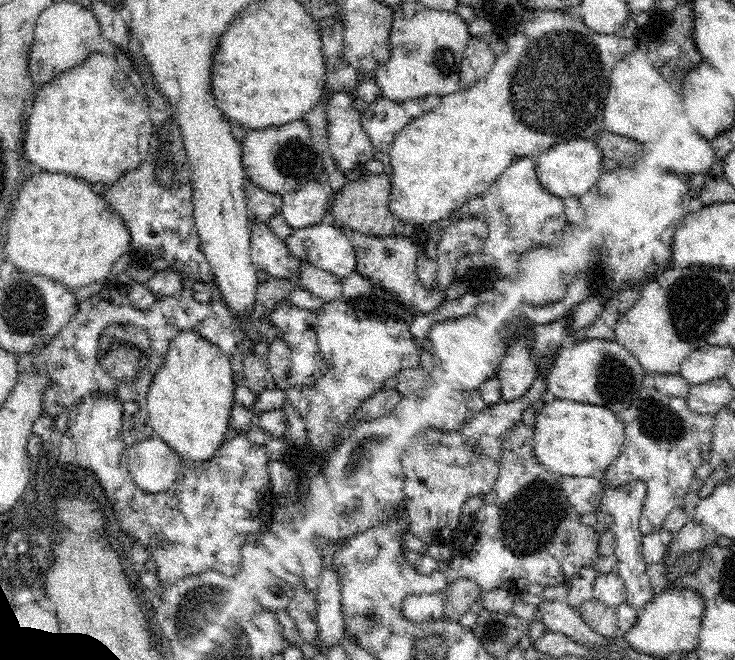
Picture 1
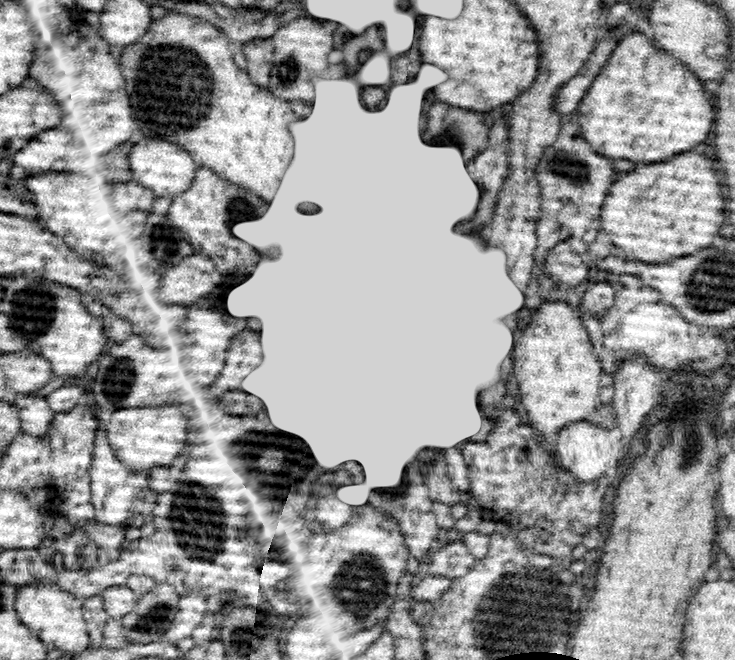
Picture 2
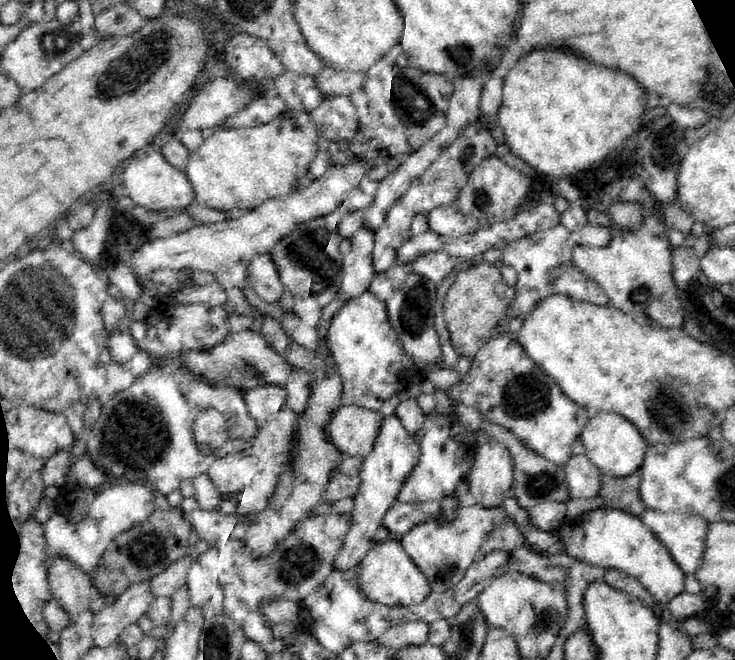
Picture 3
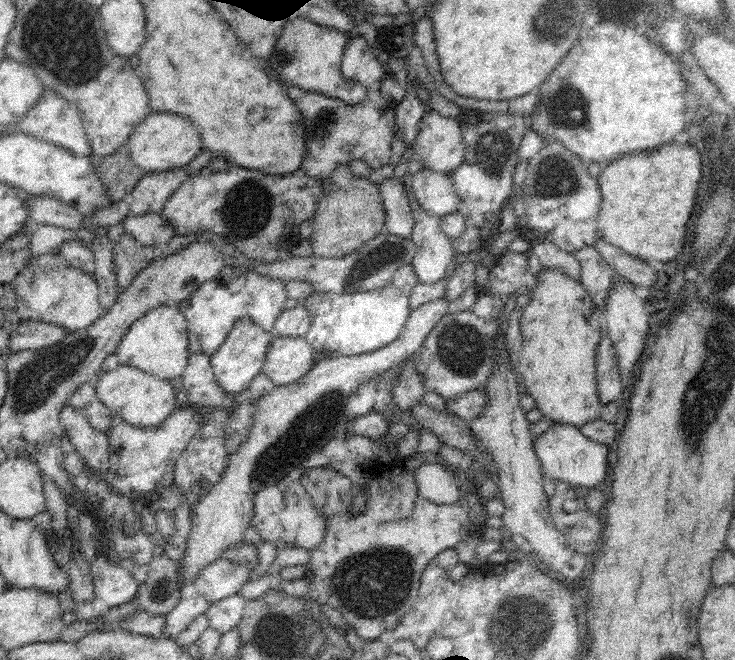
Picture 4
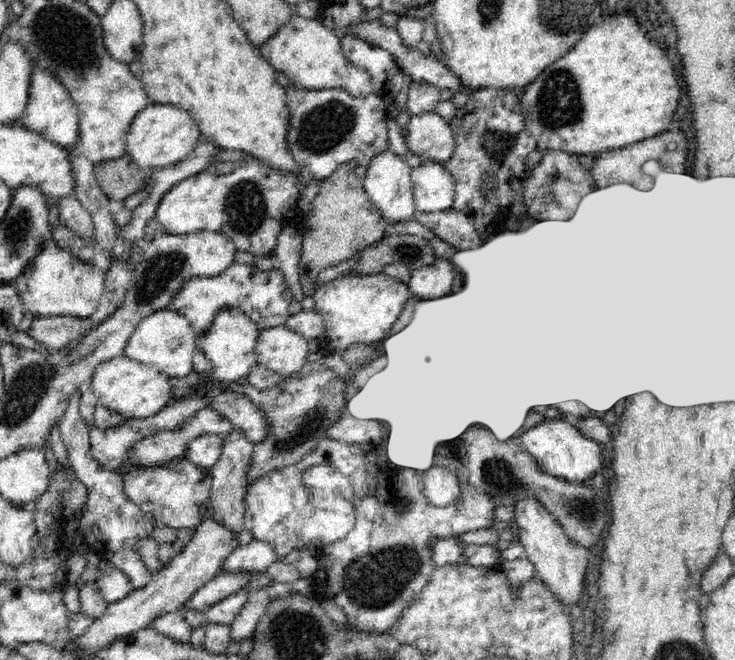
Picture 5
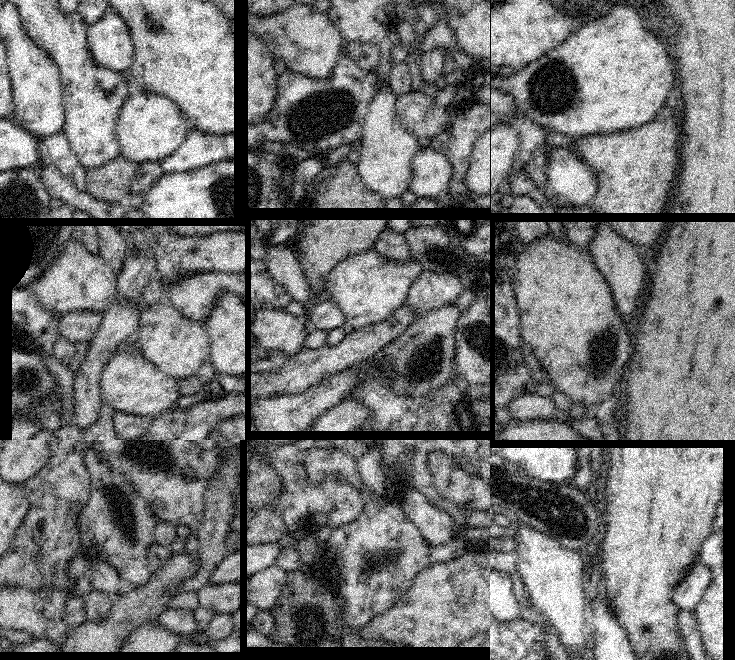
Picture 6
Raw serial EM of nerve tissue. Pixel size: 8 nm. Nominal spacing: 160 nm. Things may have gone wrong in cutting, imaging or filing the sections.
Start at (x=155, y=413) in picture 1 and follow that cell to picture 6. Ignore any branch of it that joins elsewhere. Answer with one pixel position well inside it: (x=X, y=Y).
(x=569, y=317)

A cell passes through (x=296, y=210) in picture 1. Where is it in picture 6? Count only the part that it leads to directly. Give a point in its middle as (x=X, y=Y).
(x=431, y=173)

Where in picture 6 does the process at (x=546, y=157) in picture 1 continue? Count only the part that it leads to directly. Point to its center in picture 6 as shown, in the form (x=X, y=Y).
(x=150, y=128)

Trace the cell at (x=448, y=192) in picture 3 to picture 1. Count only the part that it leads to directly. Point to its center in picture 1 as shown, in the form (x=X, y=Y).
(x=263, y=204)

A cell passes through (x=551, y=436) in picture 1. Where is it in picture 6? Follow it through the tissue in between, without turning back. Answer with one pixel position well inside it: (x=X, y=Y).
(x=130, y=384)

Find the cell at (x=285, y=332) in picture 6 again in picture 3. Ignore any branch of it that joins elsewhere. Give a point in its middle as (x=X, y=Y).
(x=351, y=430)

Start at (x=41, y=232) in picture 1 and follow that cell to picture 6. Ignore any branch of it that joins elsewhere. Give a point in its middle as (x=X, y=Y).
(x=635, y=169)

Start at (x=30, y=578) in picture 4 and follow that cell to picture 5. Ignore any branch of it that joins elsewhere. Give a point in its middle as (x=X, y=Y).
(x=11, y=529)

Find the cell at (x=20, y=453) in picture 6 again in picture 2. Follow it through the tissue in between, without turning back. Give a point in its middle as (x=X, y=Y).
(x=8, y=519)

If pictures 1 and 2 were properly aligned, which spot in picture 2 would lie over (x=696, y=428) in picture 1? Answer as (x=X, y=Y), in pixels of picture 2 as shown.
(x=33, y=438)

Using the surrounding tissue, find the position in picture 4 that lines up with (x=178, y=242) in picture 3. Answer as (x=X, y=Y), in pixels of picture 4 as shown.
(x=521, y=469)

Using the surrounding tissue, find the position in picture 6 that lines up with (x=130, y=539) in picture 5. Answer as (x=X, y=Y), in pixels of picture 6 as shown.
(x=124, y=531)

